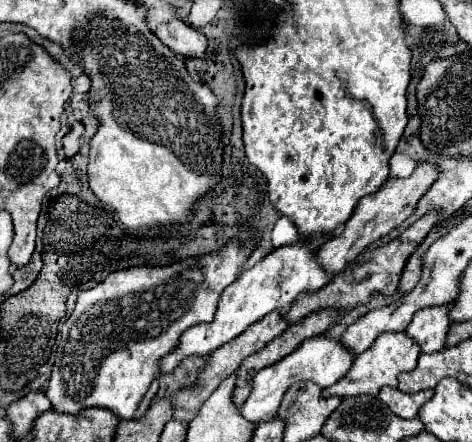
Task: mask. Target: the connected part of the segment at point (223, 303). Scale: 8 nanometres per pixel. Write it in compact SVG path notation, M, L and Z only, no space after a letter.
M298 240L294 244L270 250L264 258L260 258L252 268L242 272L238 276L238 280L222 292L212 322L196 324L182 334L178 350L164 356L164 362L160 362L162 374L172 372L178 366L178 362L188 358L188 356L212 354L214 350L218 350L226 342L240 336L250 324L258 322L268 312L272 312L272 310L286 312L300 292L316 292L316 290L324 288L328 280L330 280L330 274L318 264L316 250L310 248L310 242Z

